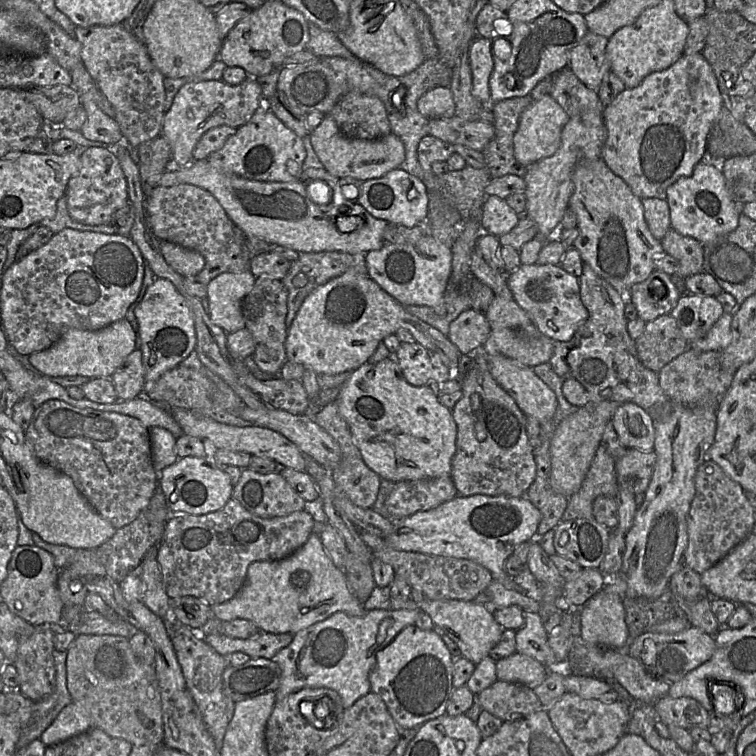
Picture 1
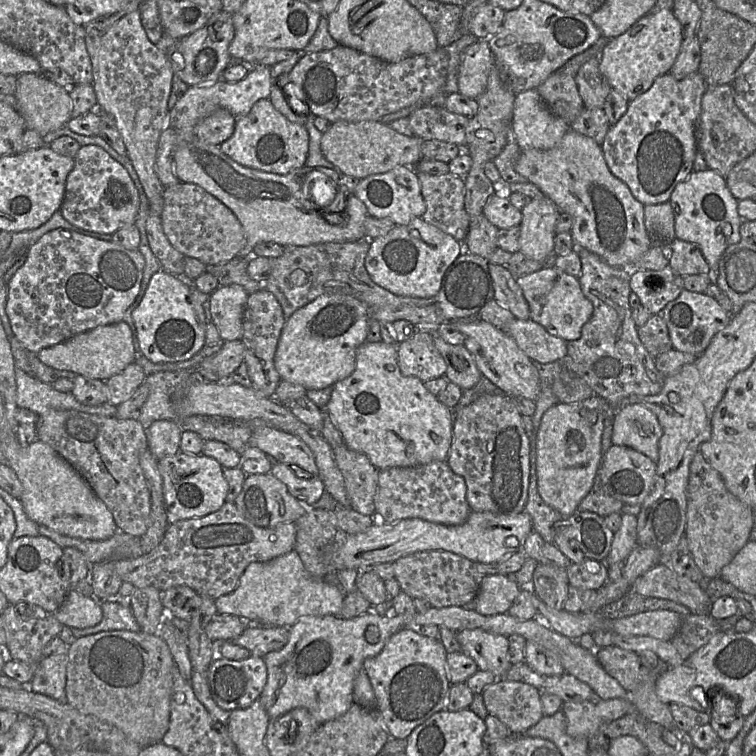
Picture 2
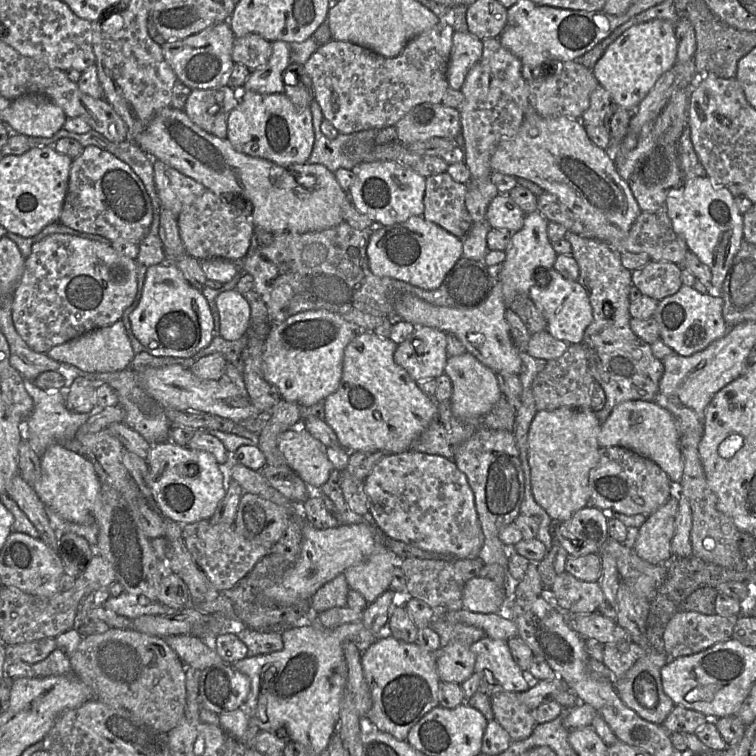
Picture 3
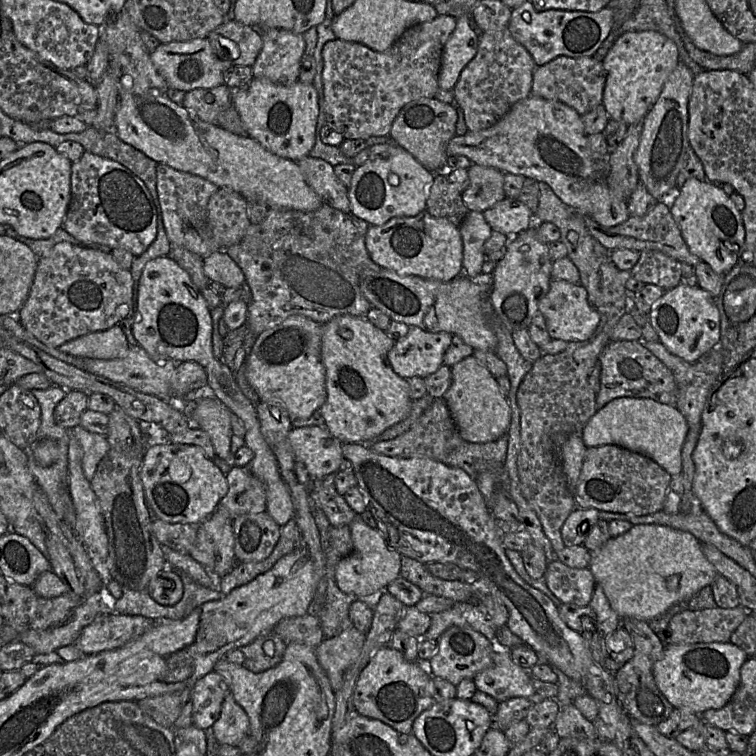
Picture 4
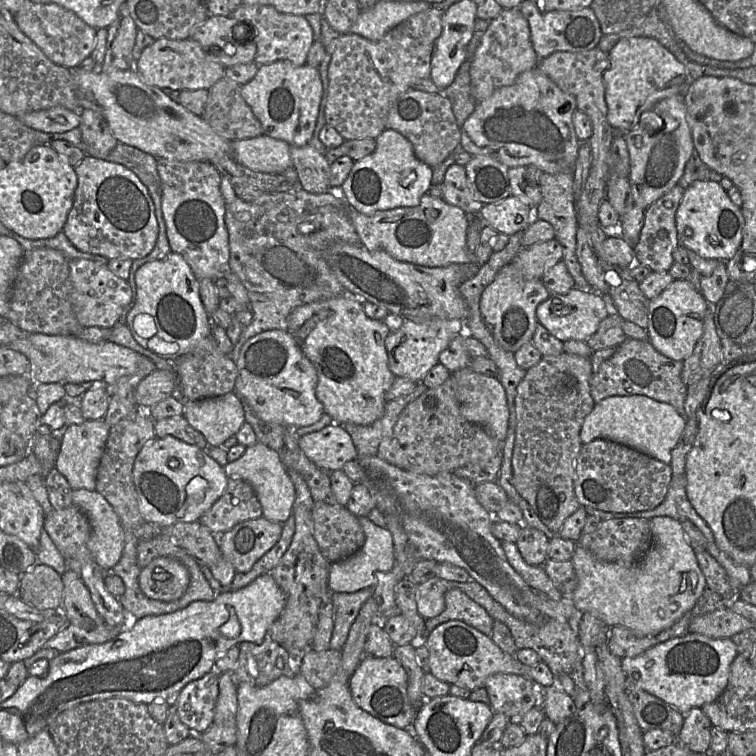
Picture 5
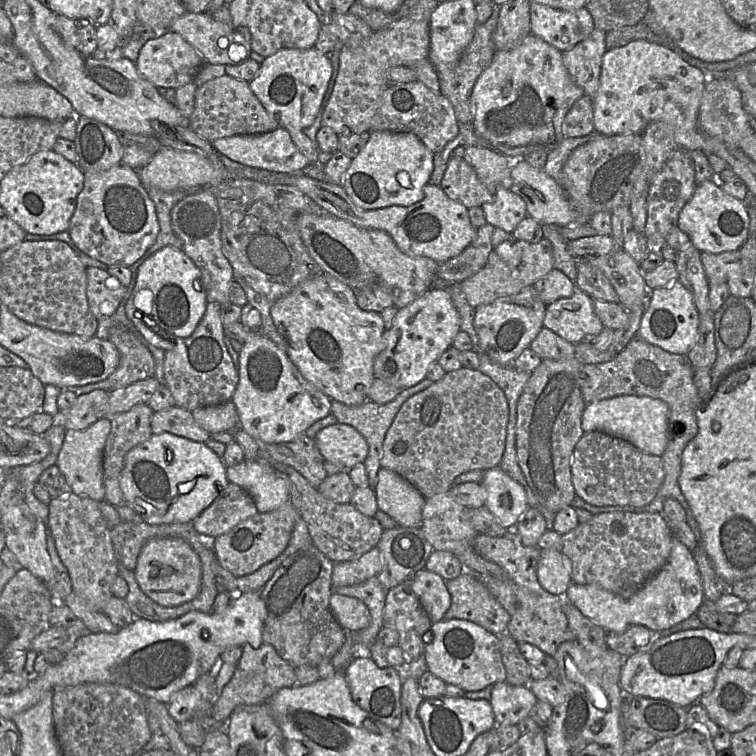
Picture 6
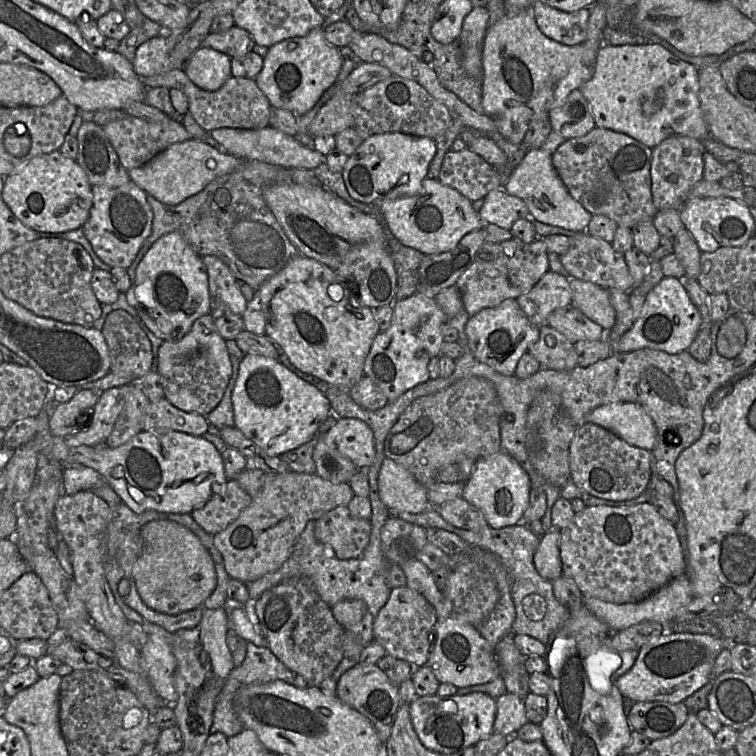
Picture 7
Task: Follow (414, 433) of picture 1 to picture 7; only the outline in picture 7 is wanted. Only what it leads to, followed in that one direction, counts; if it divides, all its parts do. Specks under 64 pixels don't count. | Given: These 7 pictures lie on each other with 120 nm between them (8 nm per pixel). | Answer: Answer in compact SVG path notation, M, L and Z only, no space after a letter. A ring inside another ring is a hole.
M302 254L293 257L256 292L256 305L266 320L266 335L277 343L299 370L331 385L350 390L364 376L364 362L374 338L380 332L369 307L354 307L345 281L329 266Z

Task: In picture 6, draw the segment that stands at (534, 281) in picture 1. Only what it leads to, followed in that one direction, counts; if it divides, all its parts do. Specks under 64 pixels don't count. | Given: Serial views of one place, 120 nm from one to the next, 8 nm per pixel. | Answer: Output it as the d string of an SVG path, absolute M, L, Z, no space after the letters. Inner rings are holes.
M581 290L547 305L543 326L573 344L587 335L598 335L604 328L594 312L593 298Z

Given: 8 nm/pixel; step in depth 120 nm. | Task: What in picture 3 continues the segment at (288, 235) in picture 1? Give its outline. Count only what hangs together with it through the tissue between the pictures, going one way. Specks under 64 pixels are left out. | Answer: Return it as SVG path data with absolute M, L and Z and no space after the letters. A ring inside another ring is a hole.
M172 106L161 109L150 121L145 130L137 136L137 143L148 155L159 159L184 175L203 184L218 195L243 197L252 205L252 218L255 227L261 227L273 234L284 232L306 233L331 228L344 221L343 203L349 194L338 183L334 172L321 164L293 164L282 167L269 160L253 157L237 151L227 138L219 138L206 132L190 120L184 110ZM300 176L313 176L315 184L305 188L298 182Z

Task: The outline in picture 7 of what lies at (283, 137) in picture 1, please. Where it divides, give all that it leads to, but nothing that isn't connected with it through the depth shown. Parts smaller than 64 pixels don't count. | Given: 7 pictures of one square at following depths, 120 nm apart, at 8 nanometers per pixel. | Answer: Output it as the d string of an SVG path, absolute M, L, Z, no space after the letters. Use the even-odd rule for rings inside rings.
M314 28L305 36L285 39L271 46L264 57L263 68L255 81L273 107L286 109L296 116L301 116L308 113L323 93L336 82L342 65L343 57L339 48L325 40L323 28Z

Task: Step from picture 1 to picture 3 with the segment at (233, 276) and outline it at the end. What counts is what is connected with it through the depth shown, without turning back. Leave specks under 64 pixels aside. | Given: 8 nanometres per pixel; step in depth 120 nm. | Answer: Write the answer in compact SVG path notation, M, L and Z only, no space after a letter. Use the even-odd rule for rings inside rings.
M236 289L224 291L218 295L216 305L220 336L229 341L242 337L250 322L250 306L244 295Z

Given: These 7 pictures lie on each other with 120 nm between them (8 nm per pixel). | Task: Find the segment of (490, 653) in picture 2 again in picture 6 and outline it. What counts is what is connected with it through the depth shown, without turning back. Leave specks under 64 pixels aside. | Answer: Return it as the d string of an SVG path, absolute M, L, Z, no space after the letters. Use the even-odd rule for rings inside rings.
M506 681L495 683L490 703L496 725L518 725L529 715L537 700L529 685L516 686Z

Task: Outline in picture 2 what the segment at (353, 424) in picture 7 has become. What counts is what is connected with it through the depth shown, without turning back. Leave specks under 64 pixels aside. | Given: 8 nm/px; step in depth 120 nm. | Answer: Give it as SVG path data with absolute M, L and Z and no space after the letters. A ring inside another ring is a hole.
M258 427L252 431L250 446L287 464L299 478L309 479L319 474L314 455L299 437L278 428Z

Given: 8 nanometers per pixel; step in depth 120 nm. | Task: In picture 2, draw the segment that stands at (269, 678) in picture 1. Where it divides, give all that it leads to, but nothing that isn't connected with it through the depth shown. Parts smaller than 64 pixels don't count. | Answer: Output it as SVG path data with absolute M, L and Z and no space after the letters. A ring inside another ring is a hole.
M255 656L240 661L214 660L207 676L213 700L229 712L250 706L260 697L268 679L263 658Z

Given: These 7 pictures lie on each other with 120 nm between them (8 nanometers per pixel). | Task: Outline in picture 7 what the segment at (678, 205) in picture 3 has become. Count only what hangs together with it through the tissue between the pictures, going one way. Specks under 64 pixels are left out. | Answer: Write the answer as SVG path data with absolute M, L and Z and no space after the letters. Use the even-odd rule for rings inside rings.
M705 197L687 200L680 209L680 218L701 252L713 252L720 247L744 244L754 236L754 210L729 197Z

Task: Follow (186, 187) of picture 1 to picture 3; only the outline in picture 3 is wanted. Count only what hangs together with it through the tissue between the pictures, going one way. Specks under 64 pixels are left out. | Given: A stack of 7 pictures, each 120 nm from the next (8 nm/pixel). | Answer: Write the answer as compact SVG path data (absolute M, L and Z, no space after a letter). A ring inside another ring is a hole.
M208 189L183 207L177 223L187 254L199 261L211 258L241 261L248 254L255 229L248 200L235 195L218 195Z

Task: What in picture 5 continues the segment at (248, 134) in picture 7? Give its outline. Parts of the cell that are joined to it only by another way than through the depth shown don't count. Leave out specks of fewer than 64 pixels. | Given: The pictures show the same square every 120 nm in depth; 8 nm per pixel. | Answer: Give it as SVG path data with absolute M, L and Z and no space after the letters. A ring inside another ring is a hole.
M265 134L231 141L231 155L238 163L257 172L279 174L293 167L290 145Z

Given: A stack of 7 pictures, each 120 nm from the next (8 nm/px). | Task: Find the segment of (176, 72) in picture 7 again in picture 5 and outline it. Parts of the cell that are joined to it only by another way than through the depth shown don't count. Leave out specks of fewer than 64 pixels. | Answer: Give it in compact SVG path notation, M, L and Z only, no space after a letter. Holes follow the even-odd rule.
M226 76L219 79L208 89L206 107L201 115L217 134L228 140L249 139L264 134L260 121L241 95L241 86Z

